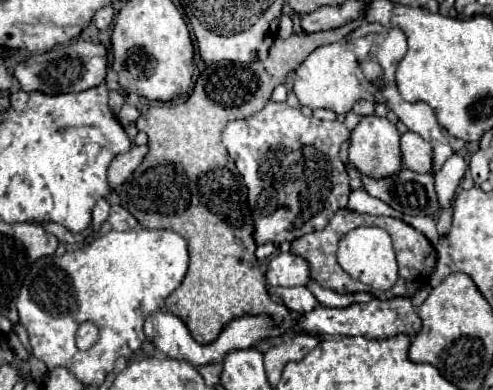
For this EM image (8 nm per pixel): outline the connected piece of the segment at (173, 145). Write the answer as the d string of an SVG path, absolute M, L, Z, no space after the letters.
M361 19L331 29L331 31L319 31L319 33L293 33L289 39L275 39L275 43L269 49L269 57L265 61L255 61L247 65L239 63L213 63L209 65L199 77L193 87L193 93L183 103L159 102L149 107L141 117L135 121L135 127L139 131L145 131L149 137L149 153L145 155L143 163L135 169L131 179L127 179L121 189L121 205L139 221L145 229L171 229L185 237L185 211L187 211L187 245L189 245L189 269L183 279L183 283L169 295L165 301L165 309L173 315L177 315L189 329L191 337L197 343L211 343L217 339L221 329L235 317L243 315L259 315L267 313L273 317L275 325L281 325L287 317L289 309L281 303L271 301L265 285L265 275L259 269L259 261L255 257L255 239L253 239L253 219L251 211L247 207L247 189L239 187L239 173L235 165L231 163L223 143L221 143L221 131L229 121L235 119L247 119L255 115L259 109L265 107L265 103L271 99L271 91L285 81L285 77L301 65L301 61L315 51L321 45L329 45L335 41L341 41L347 37L353 29L361 25Z

